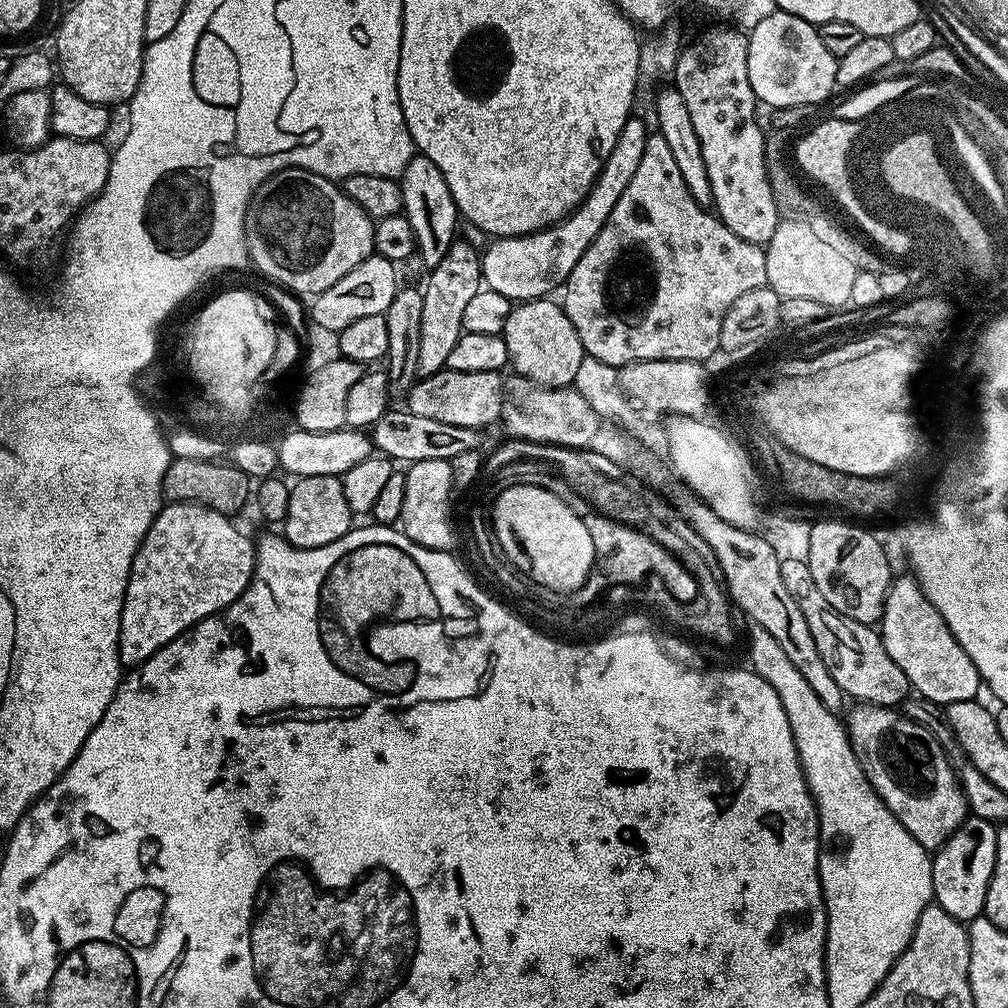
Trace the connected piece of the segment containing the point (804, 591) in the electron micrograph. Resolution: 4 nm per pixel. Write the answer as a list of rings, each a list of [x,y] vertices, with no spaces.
[[[791,559],[780,562],[782,582],[786,582],[786,590],[798,602],[798,610],[802,610],[802,618],[806,618],[806,626],[810,626],[810,638],[814,638],[814,646],[818,646],[818,654],[822,662],[826,662],[826,670],[830,670],[830,678],[838,682],[845,697],[862,704],[873,704],[879,708],[896,708],[907,698],[910,685],[906,674],[902,674],[898,662],[886,654],[886,646],[880,639],[875,627],[854,622],[854,618],[846,618],[826,602],[826,598],[814,586],[814,578],[810,576],[808,561]]]

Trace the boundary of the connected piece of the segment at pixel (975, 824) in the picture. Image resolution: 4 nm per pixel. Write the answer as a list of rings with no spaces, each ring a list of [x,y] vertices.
[[[969,815],[950,834],[950,838],[935,849],[932,856],[932,894],[934,902],[950,918],[961,922],[972,921],[984,914],[986,889],[990,887],[990,874],[994,874],[994,850],[998,847],[997,825]]]

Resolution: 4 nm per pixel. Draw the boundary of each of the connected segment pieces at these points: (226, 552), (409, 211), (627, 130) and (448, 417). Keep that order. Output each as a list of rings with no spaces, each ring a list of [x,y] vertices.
[[[168,502],[161,508],[132,560],[130,578],[124,591],[120,615],[121,665],[140,665],[171,640],[180,639],[198,621],[223,612],[244,593],[254,574],[256,550],[253,541],[248,541],[232,522],[229,517],[204,504]]]
[[[419,154],[413,155],[412,161],[406,166],[404,175],[399,177],[402,198],[404,199],[403,215],[408,217],[414,230],[416,252],[425,264],[425,269],[431,270],[442,262],[446,250],[457,239],[456,220],[458,213],[456,203],[450,194],[450,186],[446,186],[446,178],[442,178],[442,170],[430,162],[430,158]]]
[[[630,118],[624,123],[614,142],[614,150],[610,150],[610,158],[606,158],[586,198],[572,213],[540,232],[525,236],[501,236],[493,239],[488,249],[483,249],[480,275],[487,288],[513,302],[539,300],[552,294],[555,288],[556,291],[563,289],[574,266],[578,266],[578,258],[582,258],[590,242],[598,238],[602,226],[606,226],[606,218],[610,218],[610,210],[618,206],[618,198],[622,198],[626,186],[630,186],[630,178],[634,178],[634,173],[638,171],[638,162],[642,162],[650,129],[636,119]]]
[[[445,370],[435,372],[432,376],[417,379],[407,393],[407,411],[419,414],[421,418],[434,418],[437,422],[446,422],[449,426],[470,426],[481,430],[487,429],[487,424],[492,424],[501,419],[504,411],[504,393],[506,380],[499,372],[453,372]]]

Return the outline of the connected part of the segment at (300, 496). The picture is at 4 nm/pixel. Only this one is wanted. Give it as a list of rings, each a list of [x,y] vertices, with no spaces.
[[[302,476],[291,485],[289,504],[282,523],[282,535],[299,548],[324,548],[342,538],[354,526],[354,513],[346,502],[339,476]]]

